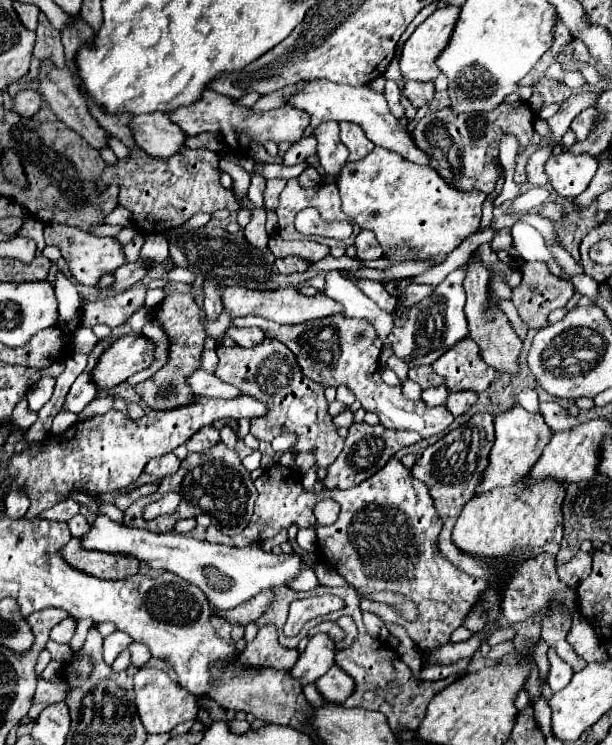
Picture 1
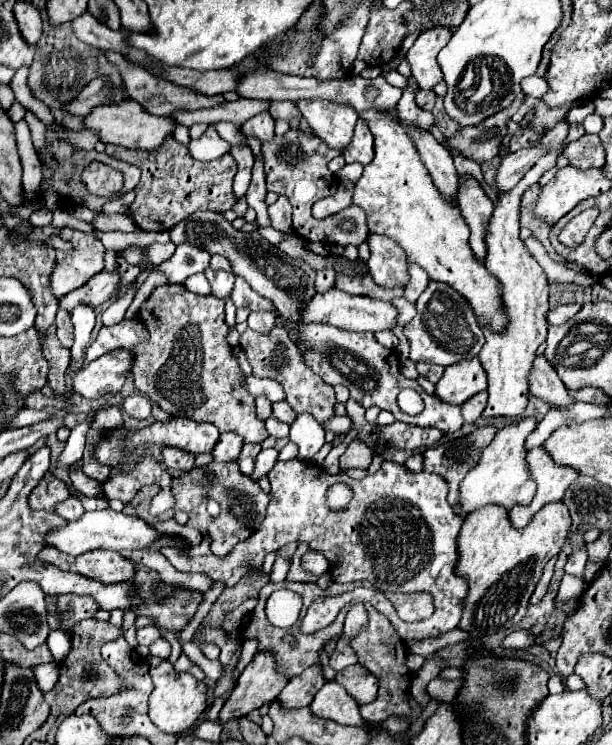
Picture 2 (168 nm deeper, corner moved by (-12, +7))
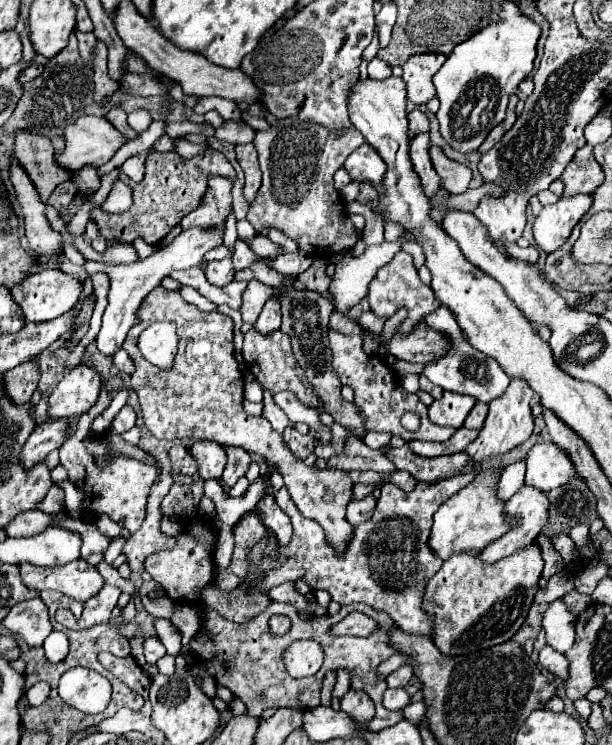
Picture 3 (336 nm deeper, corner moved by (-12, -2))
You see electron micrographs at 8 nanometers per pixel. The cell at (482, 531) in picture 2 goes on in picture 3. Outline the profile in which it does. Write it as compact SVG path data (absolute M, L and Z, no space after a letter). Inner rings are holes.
M538 542L528 544L520 552L514 552L512 556L504 556L504 560L498 560L496 564L484 564L480 554L482 552L472 556L472 552L464 552L464 556L460 556L460 552L456 552L456 556L450 556L442 564L438 574L430 578L426 584L422 608L434 616L434 622L436 622L434 644L448 656L468 654L468 652L496 646L500 642L508 642L524 624L528 610L534 602L534 594L538 592L538 580L544 568L542 548Z

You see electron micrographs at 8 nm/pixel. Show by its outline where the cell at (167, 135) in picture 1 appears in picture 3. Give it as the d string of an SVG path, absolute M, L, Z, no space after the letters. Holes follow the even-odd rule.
M80 116L76 122L68 124L68 128L64 130L64 138L66 138L66 148L60 156L56 156L56 162L60 168L66 170L78 170L86 164L92 166L102 166L106 162L112 160L112 156L120 150L120 146L124 146L128 142L128 138L104 116Z

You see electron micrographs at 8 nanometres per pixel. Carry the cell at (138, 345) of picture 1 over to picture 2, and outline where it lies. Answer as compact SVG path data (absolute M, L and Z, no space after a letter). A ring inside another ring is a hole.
M112 351L112 355L102 355L76 371L72 377L72 391L86 399L116 393L126 381L124 373L128 367L132 367L130 351Z

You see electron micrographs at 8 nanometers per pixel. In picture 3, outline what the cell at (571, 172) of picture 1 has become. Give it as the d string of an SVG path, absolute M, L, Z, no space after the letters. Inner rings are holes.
M576 194L570 198L562 196L556 204L544 206L534 220L534 240L540 250L548 254L562 246L578 220L590 210L590 206L592 194Z

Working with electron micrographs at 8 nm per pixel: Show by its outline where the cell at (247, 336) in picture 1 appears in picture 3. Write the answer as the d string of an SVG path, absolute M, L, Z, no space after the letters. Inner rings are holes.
M270 298L270 300L264 304L264 308L262 308L262 312L260 312L254 328L256 328L258 332L264 332L264 334L274 332L274 330L280 328L280 302L278 302L278 300Z

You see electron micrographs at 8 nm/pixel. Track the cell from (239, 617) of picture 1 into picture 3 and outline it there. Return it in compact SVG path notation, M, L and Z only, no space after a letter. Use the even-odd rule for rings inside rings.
M66 518L64 524L56 524L56 526L64 526L64 528L70 528L70 530L74 530L74 532L82 534L84 546L82 546L82 550L80 550L80 552L82 552L80 558L84 558L84 560L86 560L88 556L92 556L92 554L104 554L106 548L108 548L108 544L110 544L108 536L100 534L94 524L84 524L84 522L80 522L80 520Z

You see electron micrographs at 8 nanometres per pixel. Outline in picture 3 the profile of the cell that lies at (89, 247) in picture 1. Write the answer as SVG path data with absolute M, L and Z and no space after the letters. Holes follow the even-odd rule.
M42 270L38 274L28 276L28 280L24 280L22 284L14 286L12 296L24 310L26 322L46 322L68 312L78 302L82 294L82 286L84 282L76 274L68 274L64 270Z

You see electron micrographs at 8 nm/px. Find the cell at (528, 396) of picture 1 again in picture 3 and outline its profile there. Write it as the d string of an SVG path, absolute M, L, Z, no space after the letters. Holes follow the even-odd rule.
M524 458L512 462L500 478L500 488L498 488L498 496L500 500L508 500L512 498L512 494L524 484Z

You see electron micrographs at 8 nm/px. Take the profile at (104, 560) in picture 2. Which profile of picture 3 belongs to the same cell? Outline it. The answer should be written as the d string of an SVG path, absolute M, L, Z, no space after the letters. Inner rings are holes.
M74 560L64 566L34 566L22 564L20 568L24 584L36 590L58 590L78 602L86 602L106 584L96 566L90 566L84 560Z

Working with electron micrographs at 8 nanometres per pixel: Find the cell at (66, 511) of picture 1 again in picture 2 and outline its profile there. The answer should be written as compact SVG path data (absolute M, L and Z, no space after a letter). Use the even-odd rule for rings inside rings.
M50 471L40 479L40 483L32 489L30 497L28 497L28 505L30 509L38 511L48 511L48 513L54 513L54 507L56 503L64 501L70 497L70 489L64 481L56 479Z

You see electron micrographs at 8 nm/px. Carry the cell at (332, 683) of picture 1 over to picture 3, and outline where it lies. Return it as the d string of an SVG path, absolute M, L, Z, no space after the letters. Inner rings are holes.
M348 690L340 700L340 708L344 708L344 712L348 712L360 724L366 724L374 716L374 704L366 692Z

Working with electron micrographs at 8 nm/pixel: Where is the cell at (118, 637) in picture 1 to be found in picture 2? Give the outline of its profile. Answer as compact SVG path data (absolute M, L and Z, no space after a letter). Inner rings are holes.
M156 627L138 629L138 645L152 645L156 639L160 639L160 631L156 631Z

